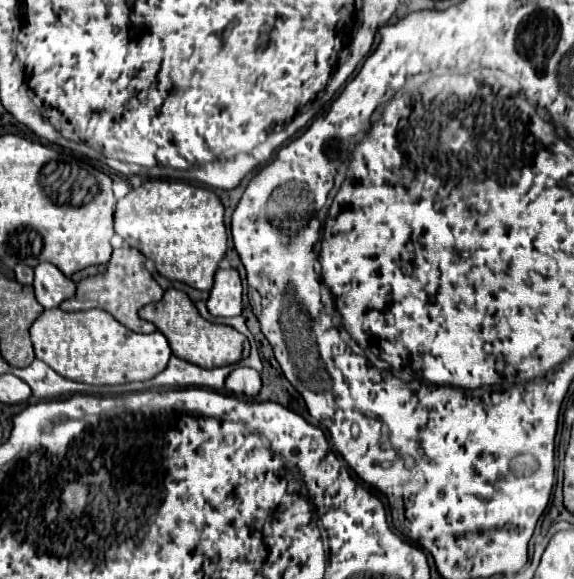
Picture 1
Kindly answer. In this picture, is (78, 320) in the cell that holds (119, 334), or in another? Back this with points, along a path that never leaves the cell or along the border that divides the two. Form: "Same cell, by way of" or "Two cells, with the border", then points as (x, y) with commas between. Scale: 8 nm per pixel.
Same cell, by way of (111, 334)

